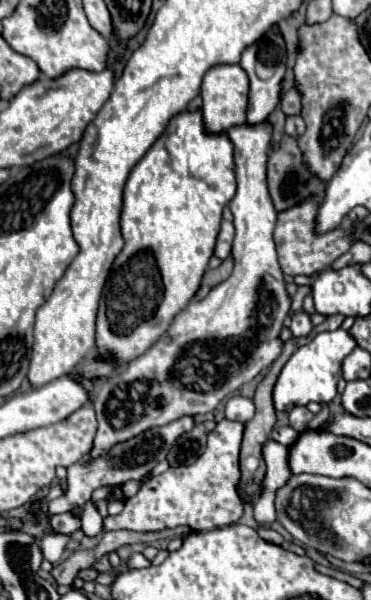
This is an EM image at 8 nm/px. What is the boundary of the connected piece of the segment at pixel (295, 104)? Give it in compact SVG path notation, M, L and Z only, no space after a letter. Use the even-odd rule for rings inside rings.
M287 89L283 93L283 99L281 99L281 109L285 115L299 115L301 113L301 97L297 93L297 89Z

